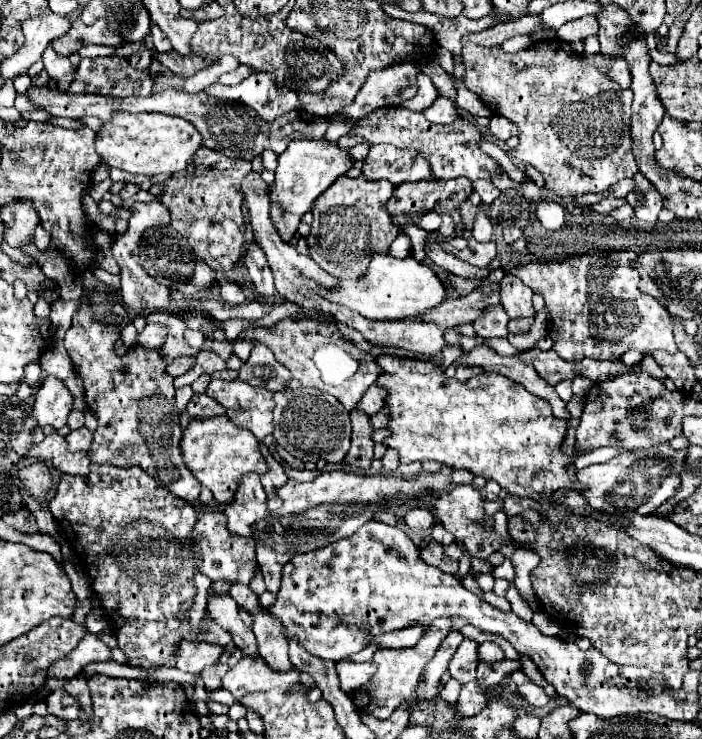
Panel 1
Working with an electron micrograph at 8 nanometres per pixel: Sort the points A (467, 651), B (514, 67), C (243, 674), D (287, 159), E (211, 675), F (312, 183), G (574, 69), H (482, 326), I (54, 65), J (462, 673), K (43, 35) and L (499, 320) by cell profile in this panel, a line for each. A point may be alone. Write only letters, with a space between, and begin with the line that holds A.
A J
B G
C
D F
E
H L
I
K

